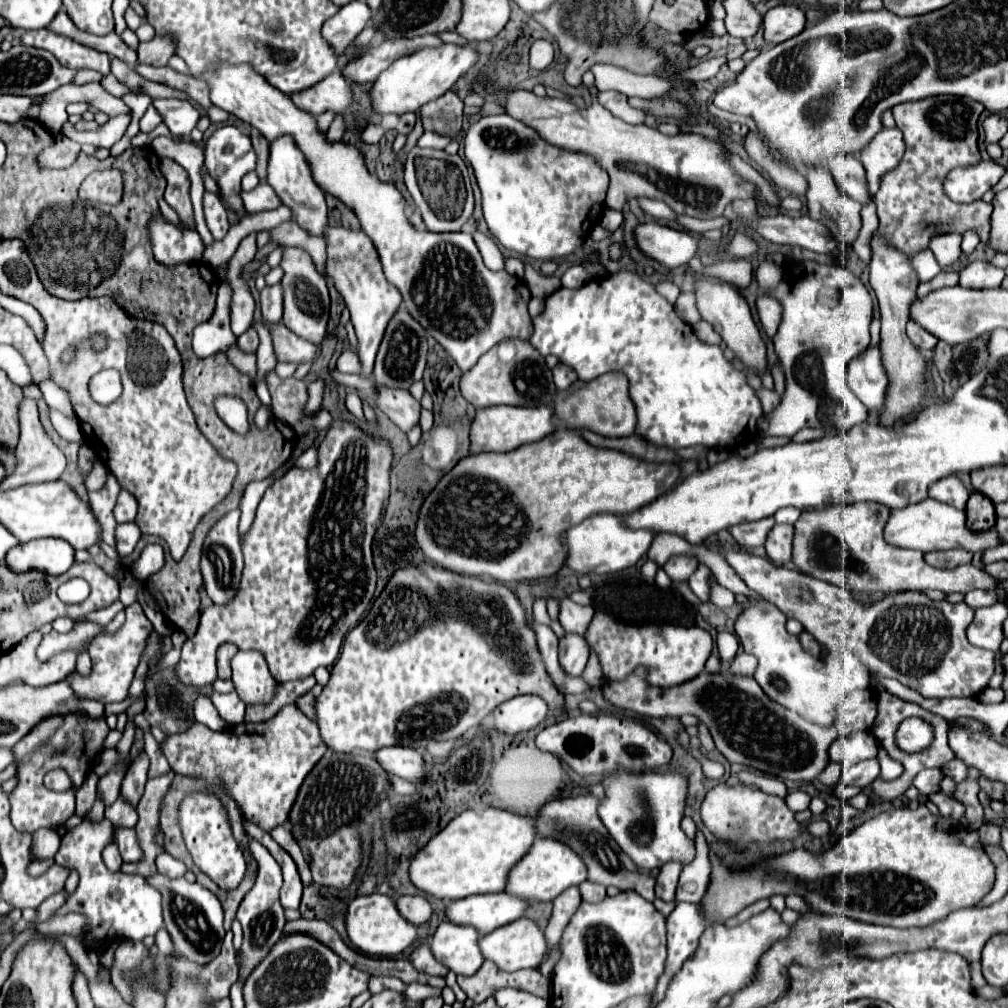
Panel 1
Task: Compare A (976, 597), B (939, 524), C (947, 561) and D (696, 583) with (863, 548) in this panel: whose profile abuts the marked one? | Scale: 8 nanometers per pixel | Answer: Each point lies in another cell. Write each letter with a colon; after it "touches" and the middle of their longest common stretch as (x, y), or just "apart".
A: touches (985, 590)
B: touches (894, 545)
C: touches (942, 567)
D: apart

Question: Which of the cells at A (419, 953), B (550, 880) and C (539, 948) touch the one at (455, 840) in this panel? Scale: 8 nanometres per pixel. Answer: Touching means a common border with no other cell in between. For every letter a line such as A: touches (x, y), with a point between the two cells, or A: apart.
A: apart
B: touches (518, 862)
C: apart

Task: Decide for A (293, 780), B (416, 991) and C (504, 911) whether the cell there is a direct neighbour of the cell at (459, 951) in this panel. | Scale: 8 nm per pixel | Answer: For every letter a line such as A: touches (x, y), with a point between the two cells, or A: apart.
A: apart
B: apart
C: touches (463, 925)

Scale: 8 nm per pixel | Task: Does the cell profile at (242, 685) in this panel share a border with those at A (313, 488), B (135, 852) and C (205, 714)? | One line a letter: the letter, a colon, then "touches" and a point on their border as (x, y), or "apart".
A: touches (265, 661)
B: apart
C: apart

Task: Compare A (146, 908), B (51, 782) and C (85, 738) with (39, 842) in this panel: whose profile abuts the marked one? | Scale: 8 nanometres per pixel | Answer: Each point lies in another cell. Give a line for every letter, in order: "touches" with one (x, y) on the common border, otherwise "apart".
A: touches (56, 849)
B: apart
C: touches (41, 827)

